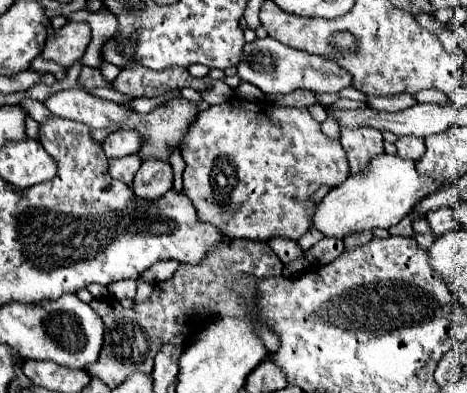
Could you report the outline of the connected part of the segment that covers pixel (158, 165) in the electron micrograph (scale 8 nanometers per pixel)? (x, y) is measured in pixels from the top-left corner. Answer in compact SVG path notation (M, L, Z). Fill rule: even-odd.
M149 159L143 161L141 169L135 173L133 193L139 199L159 199L173 187L173 169L169 163Z

